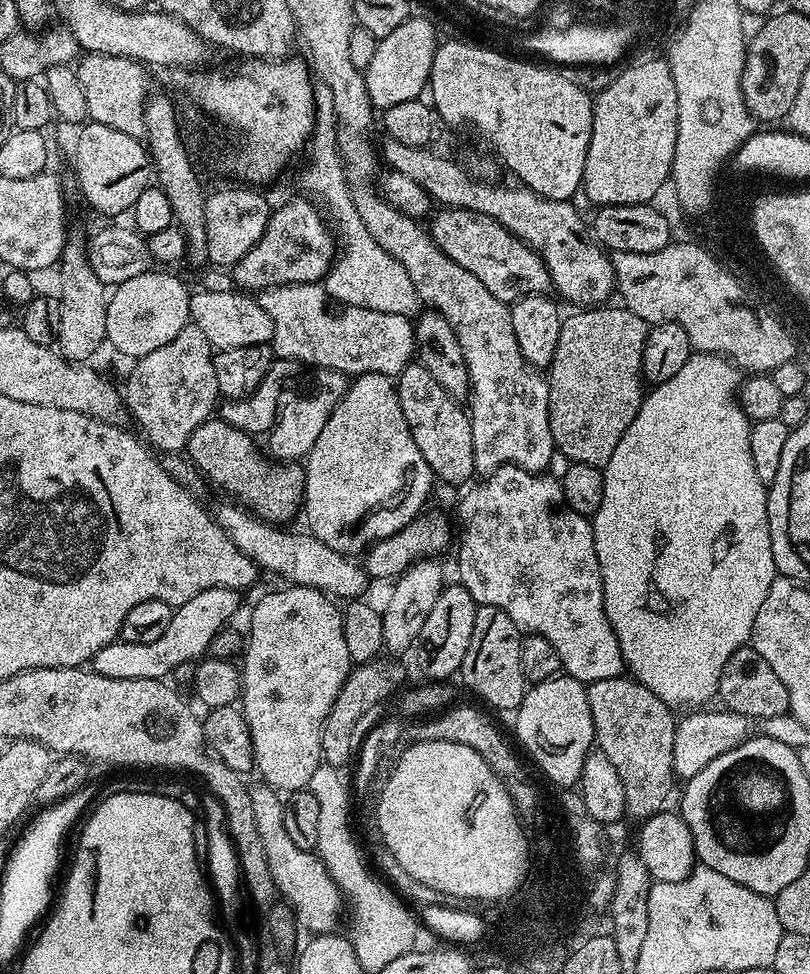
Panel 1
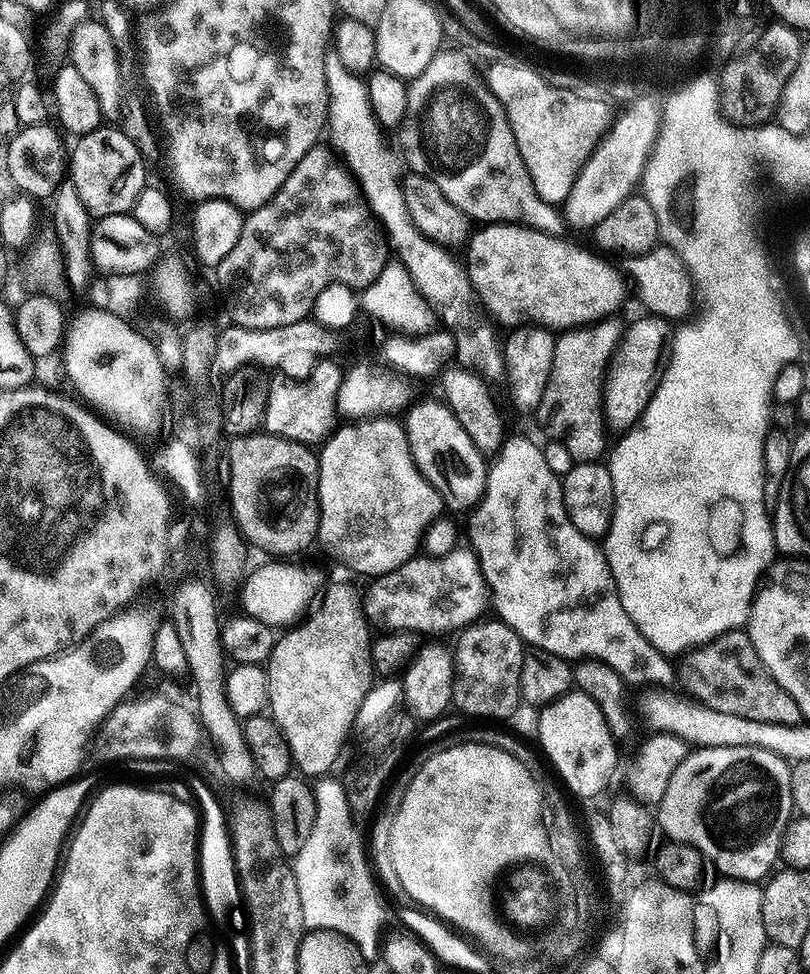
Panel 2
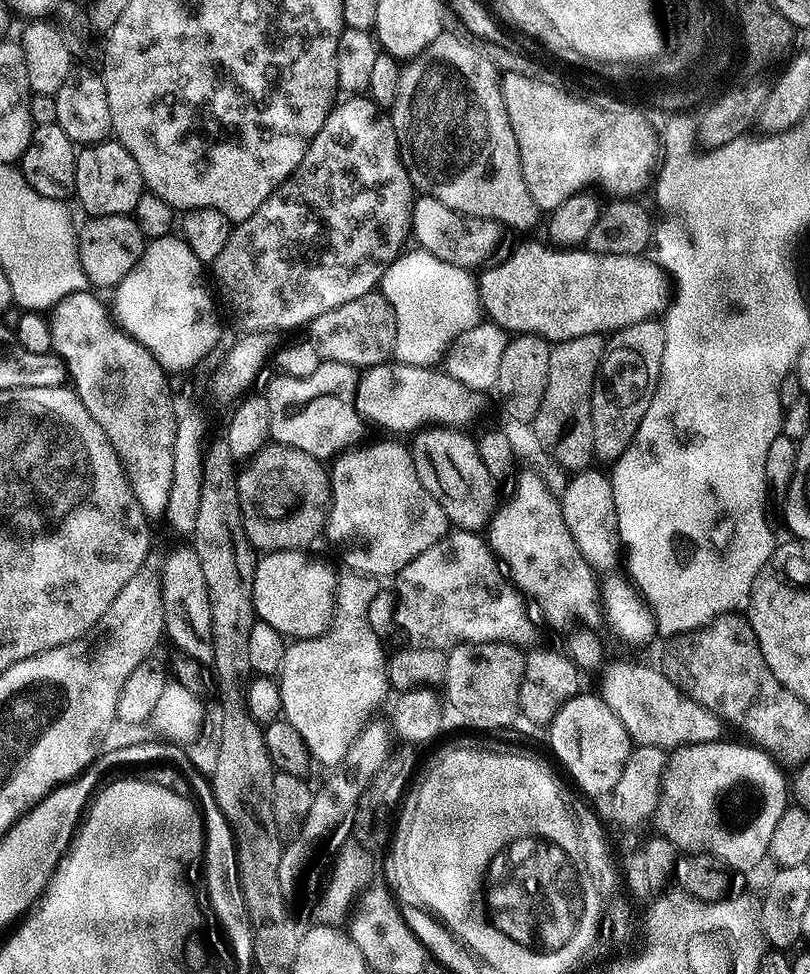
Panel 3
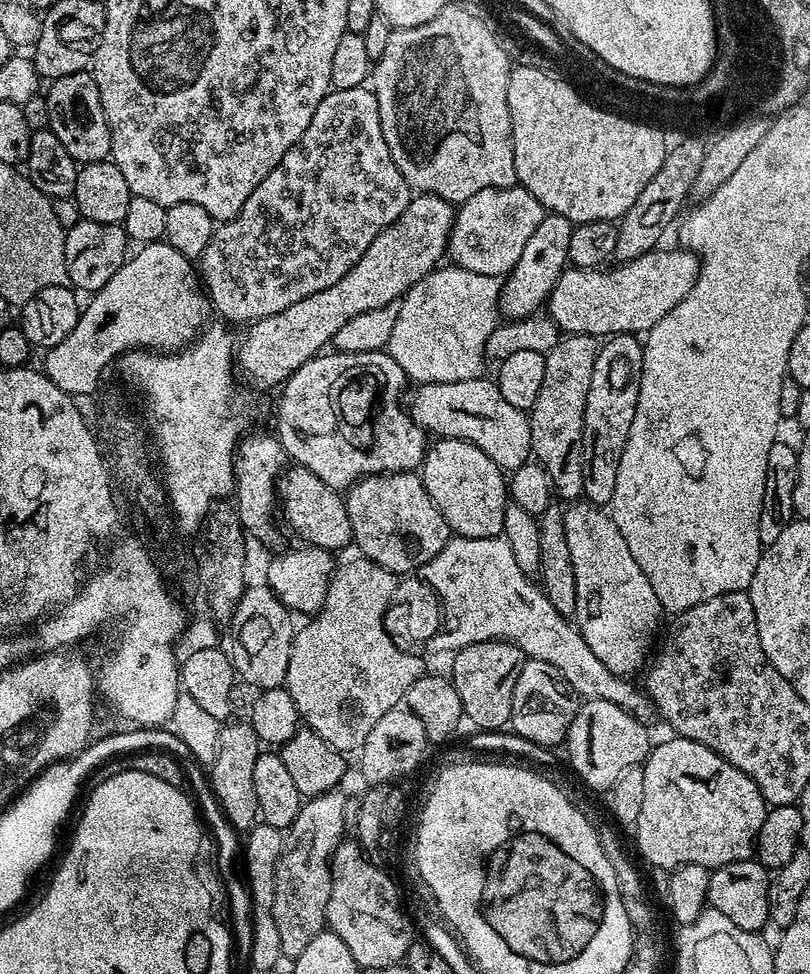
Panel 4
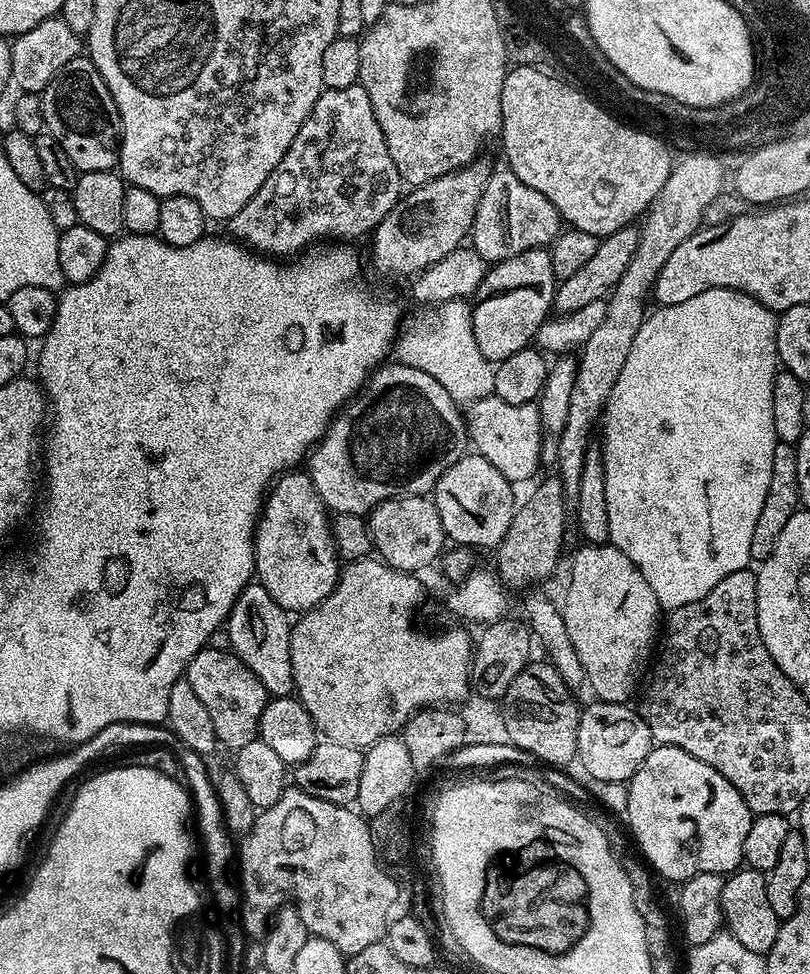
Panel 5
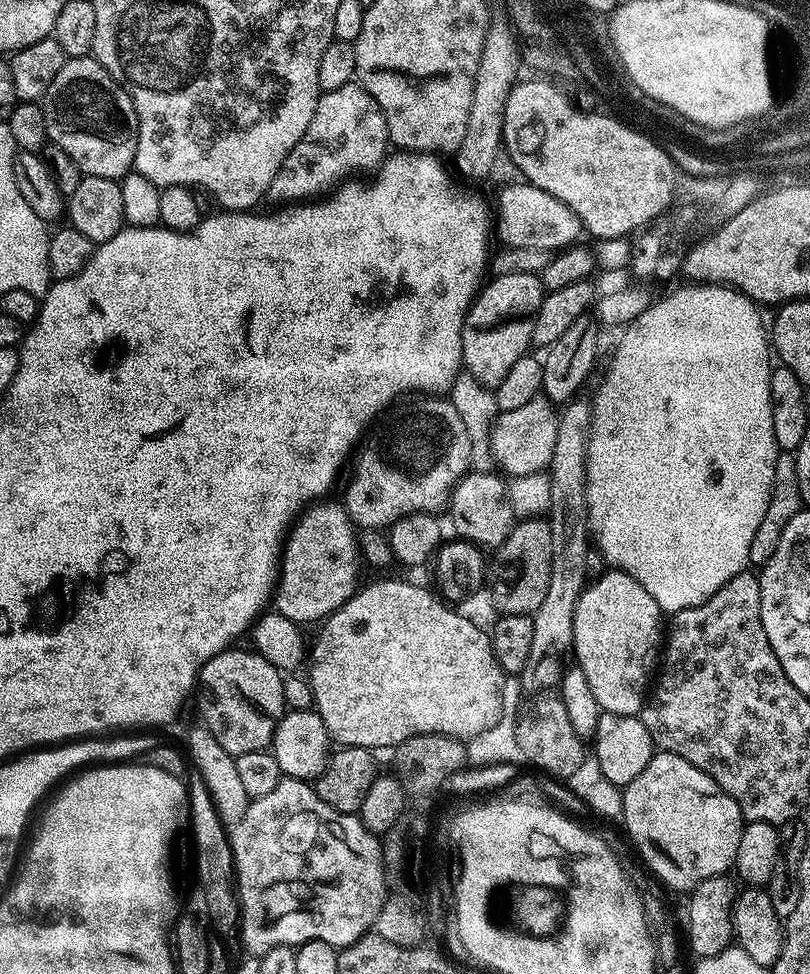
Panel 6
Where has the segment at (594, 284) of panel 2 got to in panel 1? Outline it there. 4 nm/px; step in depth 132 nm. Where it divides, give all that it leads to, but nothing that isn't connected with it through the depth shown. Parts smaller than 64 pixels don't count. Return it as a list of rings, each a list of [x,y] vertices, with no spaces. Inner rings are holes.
[[[444,206],[439,211],[431,217],[432,240],[440,247],[442,254],[458,262],[462,270],[470,270],[470,274],[474,274],[474,278],[478,278],[478,282],[482,282],[482,286],[486,286],[486,290],[494,294],[494,298],[511,305],[513,300],[544,294],[553,287],[543,258],[514,234],[510,234],[510,230],[494,222],[494,218],[465,208]]]

